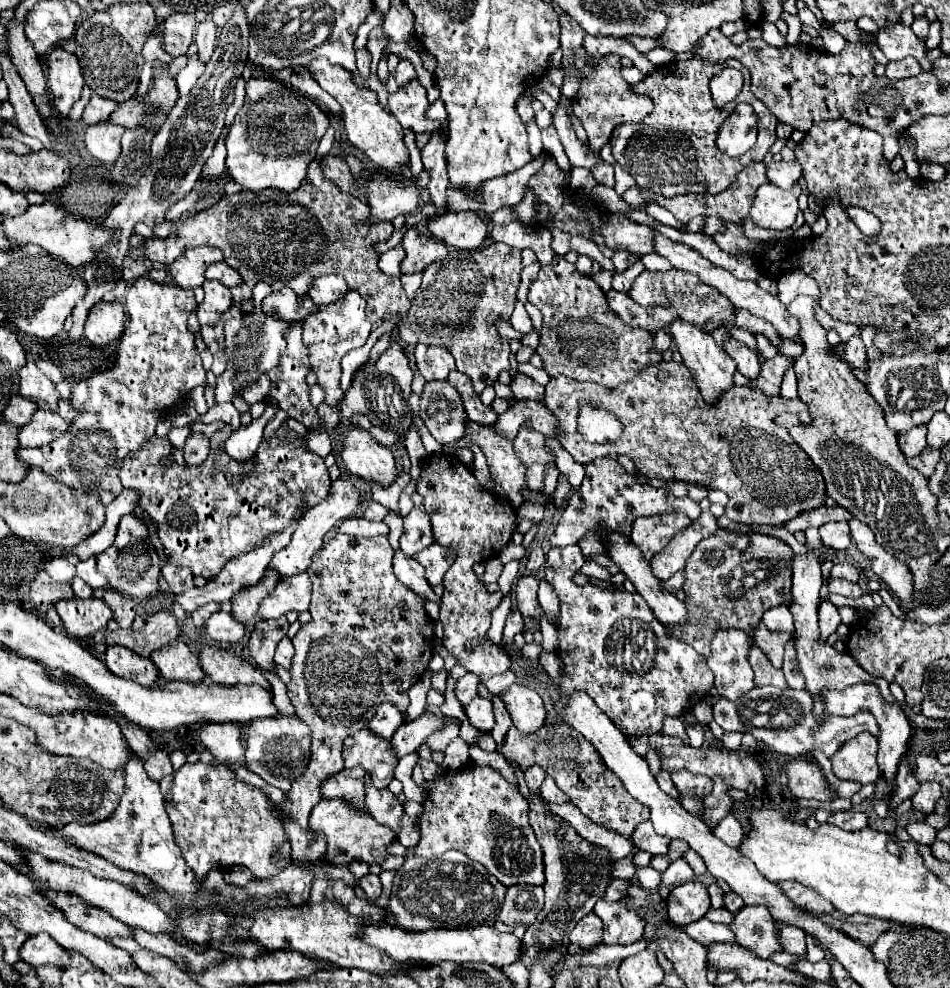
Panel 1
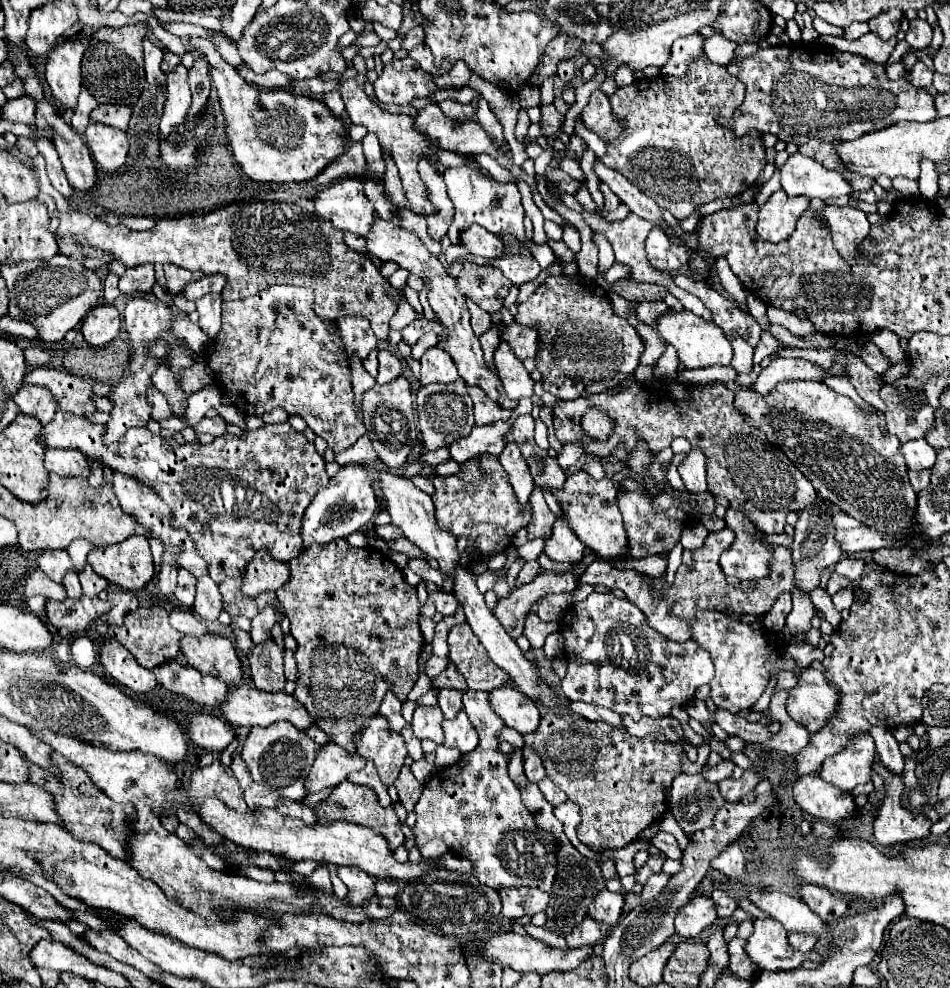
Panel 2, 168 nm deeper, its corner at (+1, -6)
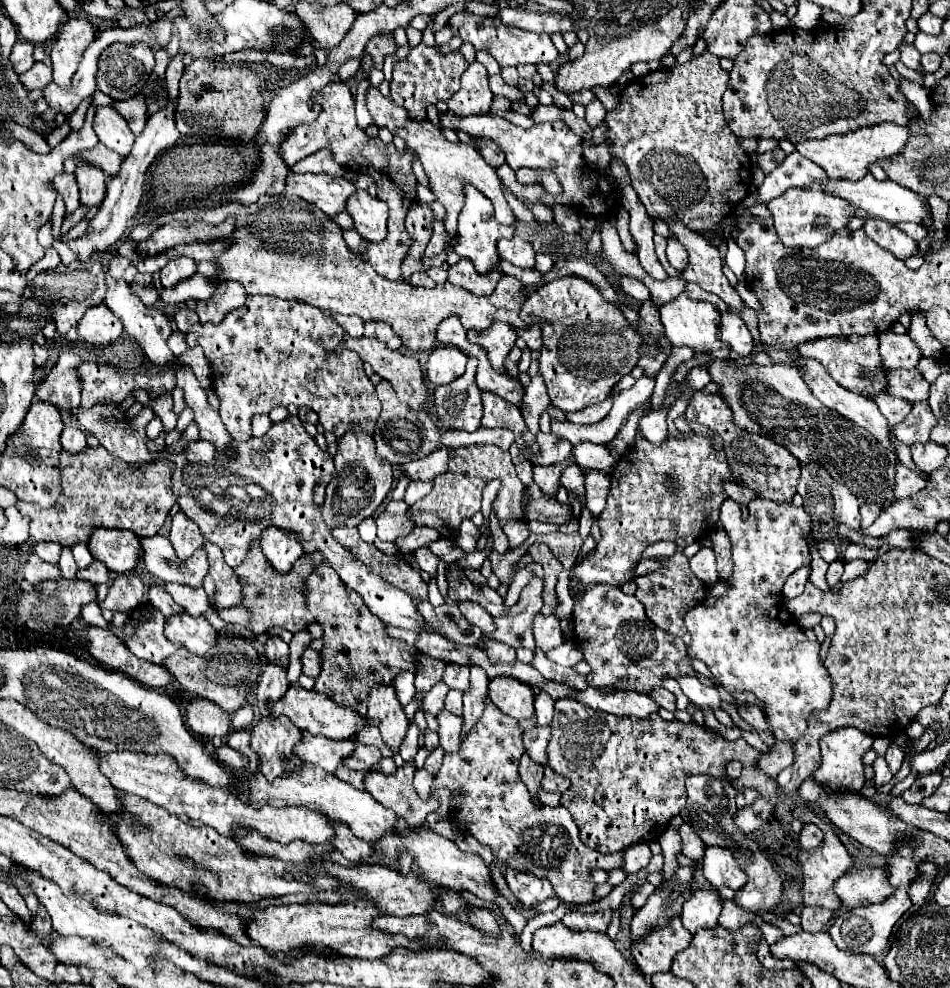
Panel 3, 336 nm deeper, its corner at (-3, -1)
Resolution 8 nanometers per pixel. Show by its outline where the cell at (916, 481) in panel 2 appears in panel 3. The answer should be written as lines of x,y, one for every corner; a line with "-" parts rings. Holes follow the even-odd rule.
899,463
895,471
897,471
897,473
895,473
895,487
893,487
893,493
895,493
897,499
913,497
915,493
919,493
919,491
927,485
925,479
921,479
915,471
907,469
903,463

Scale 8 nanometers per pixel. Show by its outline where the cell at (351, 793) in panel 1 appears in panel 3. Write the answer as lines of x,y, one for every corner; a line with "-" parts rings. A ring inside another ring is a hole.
303,733
293,753
299,759
325,769
327,773
333,773
337,765
353,753
353,741
333,741
327,737
315,737
311,733

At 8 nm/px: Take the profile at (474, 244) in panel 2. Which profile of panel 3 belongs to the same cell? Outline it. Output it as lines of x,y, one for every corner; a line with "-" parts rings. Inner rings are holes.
521,237
501,239
497,243
497,251
499,251
503,261
513,263
515,267
521,267
521,269
533,269
535,267
535,249
531,247
529,241
521,239

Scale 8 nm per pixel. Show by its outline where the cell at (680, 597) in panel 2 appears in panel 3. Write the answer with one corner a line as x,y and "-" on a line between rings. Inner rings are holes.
675,553
670,558
655,558
655,561
663,565
661,571
649,573
645,577
637,577
637,591
635,597
645,605
647,617
663,631
683,637
686,645
691,642
691,636
684,624
683,617
687,613
687,609
693,609
695,605
703,603
705,599
705,587
703,583
692,575
692,571
688,565
688,558
683,553

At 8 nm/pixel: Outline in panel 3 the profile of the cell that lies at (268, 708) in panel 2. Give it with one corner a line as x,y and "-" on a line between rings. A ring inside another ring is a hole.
297,683
289,687
283,699
271,703
271,707
273,707
273,717
287,715
299,729
305,729
305,731
311,731
313,735
323,735
329,739
355,739
363,727
377,725
377,721
369,721
369,717
361,717
357,711
349,707
341,707
329,697
325,697
323,693
307,691

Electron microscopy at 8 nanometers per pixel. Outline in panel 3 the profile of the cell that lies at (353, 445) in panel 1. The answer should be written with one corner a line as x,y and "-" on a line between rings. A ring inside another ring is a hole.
465,553
465,557
463,559
459,559
457,561
457,565
463,569
463,567
473,567
473,569
481,569
481,565
483,565
483,561
485,561
485,553

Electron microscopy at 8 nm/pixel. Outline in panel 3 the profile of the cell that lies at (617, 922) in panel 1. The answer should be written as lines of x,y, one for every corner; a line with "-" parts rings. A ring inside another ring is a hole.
487,701
483,717
461,743
461,749
457,753
445,753
433,787
449,787
451,793
457,789
465,791
461,807
455,811
453,819
463,833
469,833
491,847
497,861
507,863
517,871
549,879
557,897
565,903
589,903
595,889
589,871
595,867
605,871
621,867
624,851
601,855
585,847
571,813
563,805
537,805
533,797
529,797
517,771
523,753
523,731
519,723
513,721
513,717
505,717
505,713

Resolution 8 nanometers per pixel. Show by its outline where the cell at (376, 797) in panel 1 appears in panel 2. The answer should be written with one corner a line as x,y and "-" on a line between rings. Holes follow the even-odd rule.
367,762
367,766
365,766
363,770
349,774
349,780
351,780
353,784
369,786
371,790
375,790
375,794
377,794
377,798
379,798
381,806
389,808
389,806
393,804
393,800
391,800
391,798
389,798
389,794
387,794
387,788
381,784
381,780
379,780
379,776
377,776
377,768
373,766
373,762

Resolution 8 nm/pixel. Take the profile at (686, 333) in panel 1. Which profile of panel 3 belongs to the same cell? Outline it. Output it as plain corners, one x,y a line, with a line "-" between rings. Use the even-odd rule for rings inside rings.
681,293
673,301
661,305
659,313
661,313
661,323
665,327
665,335
671,341
671,345
675,347
685,345
697,353
715,351
715,349
725,347
725,343
719,339
719,311
715,309
715,305
707,301
695,301
687,297
685,293

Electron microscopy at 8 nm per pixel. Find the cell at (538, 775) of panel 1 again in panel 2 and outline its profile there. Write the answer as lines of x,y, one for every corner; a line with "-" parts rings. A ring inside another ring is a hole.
523,748
523,762
525,762
525,776
529,778
529,782
537,784
545,778
545,768
541,764
541,758
531,748

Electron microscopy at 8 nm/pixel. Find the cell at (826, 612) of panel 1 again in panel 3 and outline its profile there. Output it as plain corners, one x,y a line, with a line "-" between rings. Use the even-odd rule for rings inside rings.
857,559
857,561
847,561
845,563
845,573
843,573
843,583
847,583
847,581
853,581
853,577
859,577
859,575
863,575
865,571
869,569
869,561
861,561
861,559

